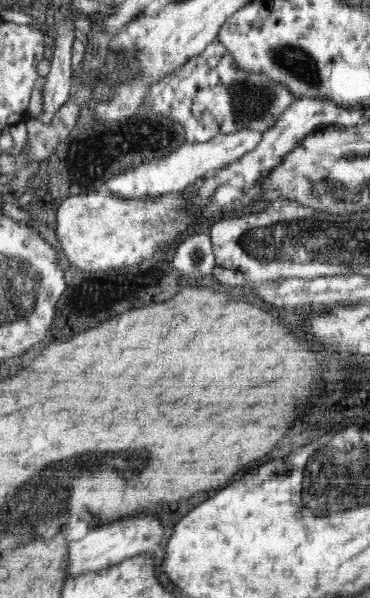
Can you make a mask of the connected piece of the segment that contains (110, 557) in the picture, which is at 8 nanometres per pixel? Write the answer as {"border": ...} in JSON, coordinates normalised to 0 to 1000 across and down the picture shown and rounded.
{"border":[[[370,863],[370,866],[322,866],[295,873],[284,880],[243,883],[241,891],[208,906],[186,906],[184,940],[176,940],[176,965],[181,970],[208,967],[219,960],[262,957],[289,946],[305,946],[368,931],[392,923],[430,923],[430,910],[441,906],[441,883],[430,870],[414,870],[408,863]]]}

